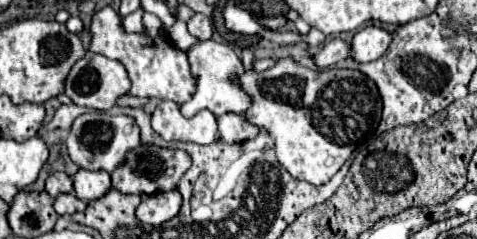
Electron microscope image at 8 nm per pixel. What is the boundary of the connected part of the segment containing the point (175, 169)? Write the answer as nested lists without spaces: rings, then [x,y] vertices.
[[[140,143],[136,149],[126,153],[124,163],[112,171],[112,189],[120,193],[134,193],[134,195],[152,195],[158,191],[176,189],[180,177],[190,169],[190,155],[178,149],[162,149],[154,143]]]

